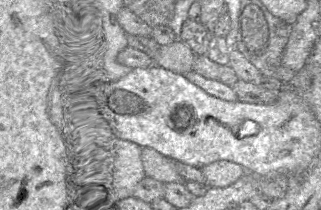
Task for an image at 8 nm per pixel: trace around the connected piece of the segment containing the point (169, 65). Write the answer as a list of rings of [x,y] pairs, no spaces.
[[[176,40],[171,44],[159,47],[153,57],[153,62],[174,73],[185,74],[192,71],[195,57],[196,55],[188,45],[181,40]]]

